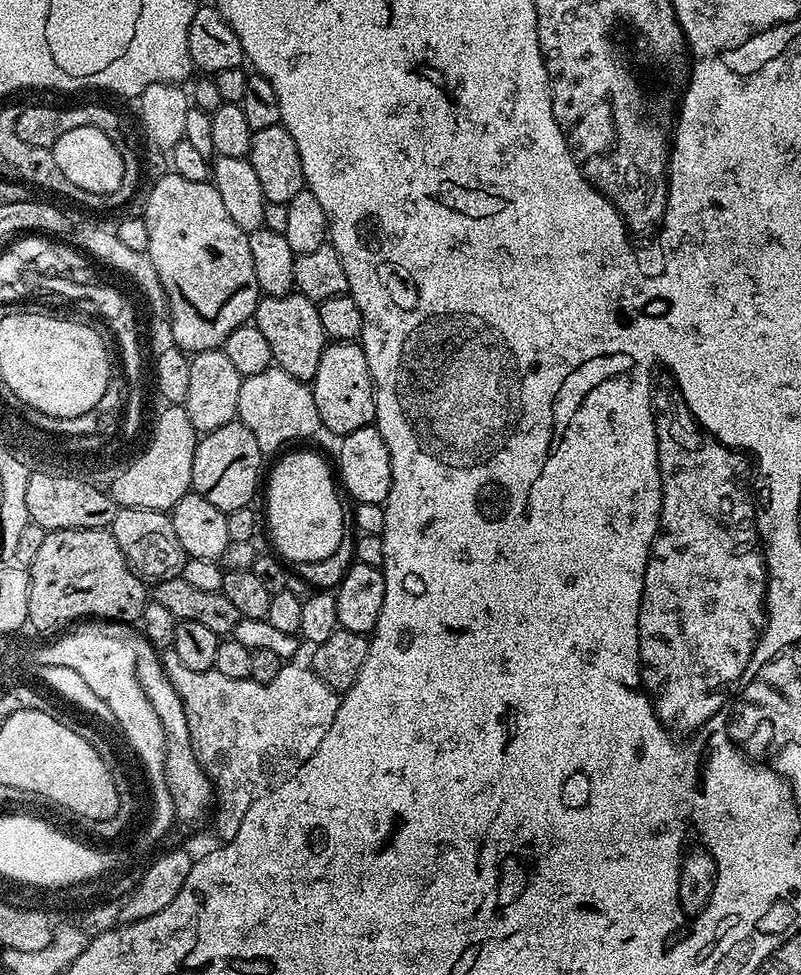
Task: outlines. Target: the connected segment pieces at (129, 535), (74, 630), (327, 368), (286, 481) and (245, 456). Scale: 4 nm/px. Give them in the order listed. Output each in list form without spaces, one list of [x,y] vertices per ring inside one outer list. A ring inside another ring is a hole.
[[[117,507],[110,531],[114,542],[118,542],[118,550],[122,550],[126,562],[141,580],[159,582],[180,575],[186,557],[182,542],[178,542],[178,534],[174,534],[172,517],[167,511]]]
[[[89,619],[61,631],[57,640],[35,649],[35,654],[44,660],[45,664],[66,664],[76,672],[81,672],[82,679],[88,683],[102,702],[107,706],[124,706],[124,710],[132,710],[134,722],[150,724],[150,736],[162,740],[162,726],[158,726],[154,711],[150,712],[150,698],[146,698],[144,684],[136,673],[136,663],[140,660],[140,652],[153,651],[152,643],[131,623],[114,620]]]
[[[332,342],[318,362],[318,374],[310,382],[314,406],[318,406],[321,425],[336,435],[336,438],[349,436],[354,430],[369,427],[376,418],[376,389],[372,386],[372,375],[364,349],[356,342]]]
[[[292,452],[289,456],[283,456],[273,466],[272,477],[266,480],[266,528],[272,531],[272,540],[277,548],[275,551],[285,561],[296,560],[297,565],[327,558],[346,535],[346,508],[344,512],[340,505],[341,493],[333,469],[331,472],[327,462],[316,452]]]
[[[233,422],[213,432],[203,433],[197,439],[192,467],[191,491],[202,494],[206,502],[218,506],[223,512],[233,512],[239,508],[249,507],[256,496],[256,487],[261,487],[260,467],[266,460],[265,453],[260,451],[254,434],[245,424]]]

